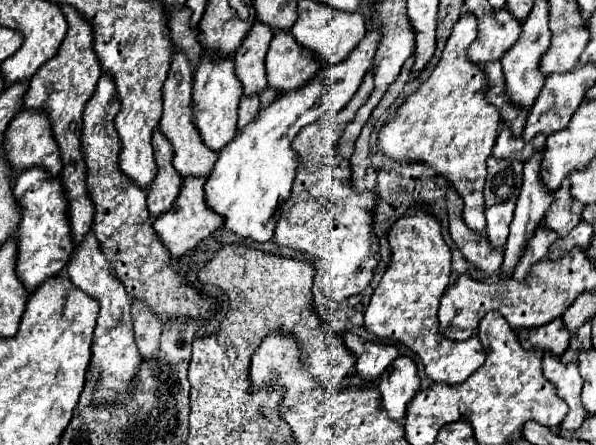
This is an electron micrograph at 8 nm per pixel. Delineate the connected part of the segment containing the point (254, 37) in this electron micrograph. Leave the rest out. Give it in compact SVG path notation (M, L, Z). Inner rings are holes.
M254 20L250 32L246 34L238 52L234 54L236 76L240 78L240 82L244 86L244 94L248 94L248 96L252 92L262 92L268 86L264 58L266 58L272 36L274 34L268 28L268 24Z

